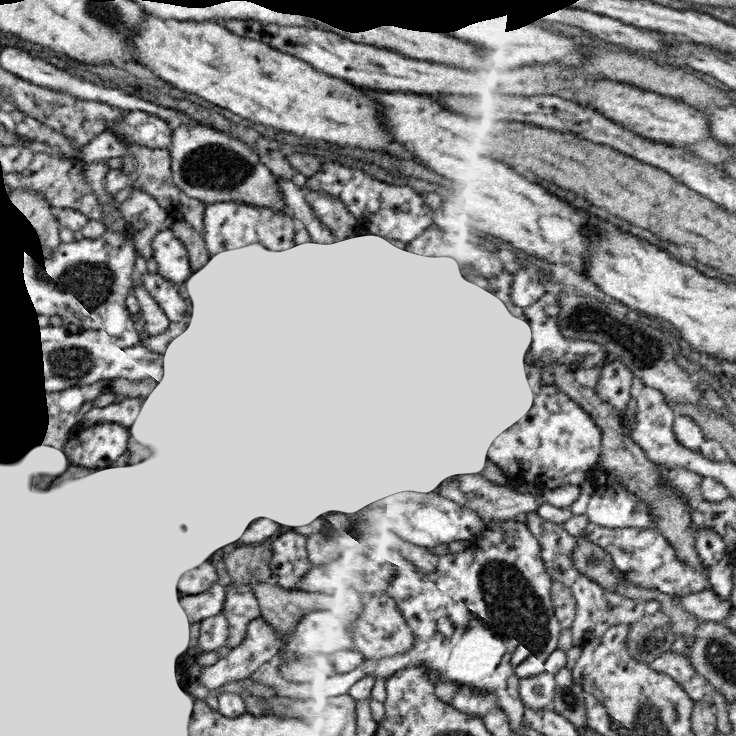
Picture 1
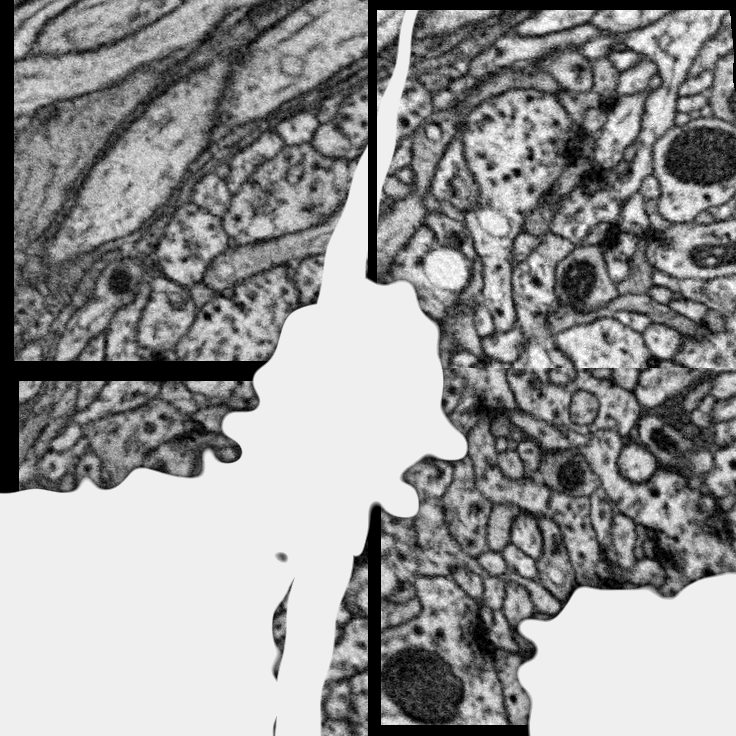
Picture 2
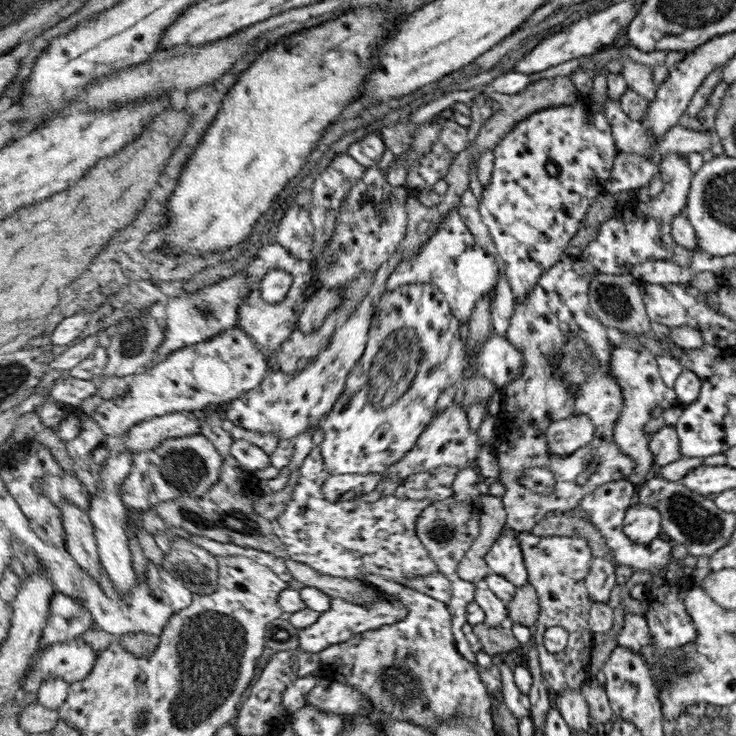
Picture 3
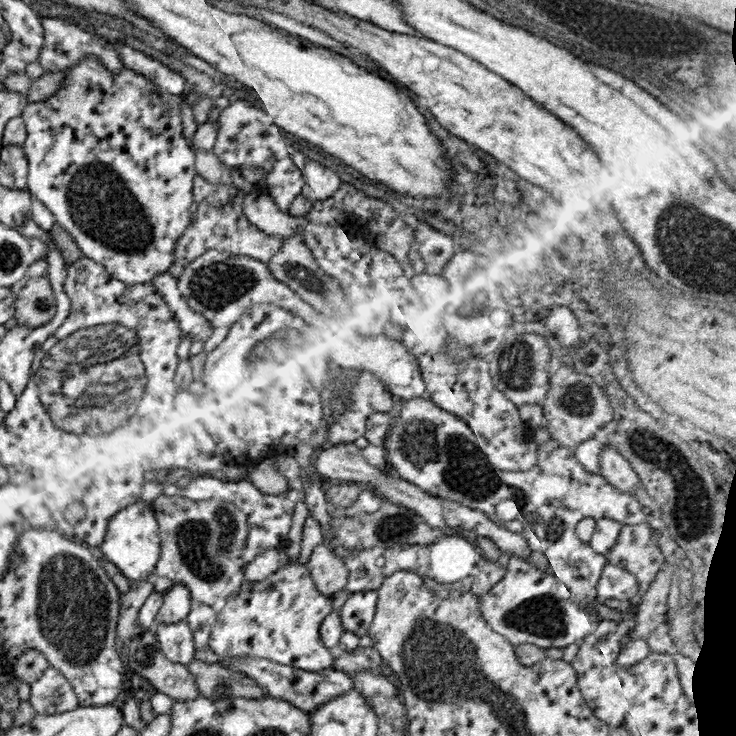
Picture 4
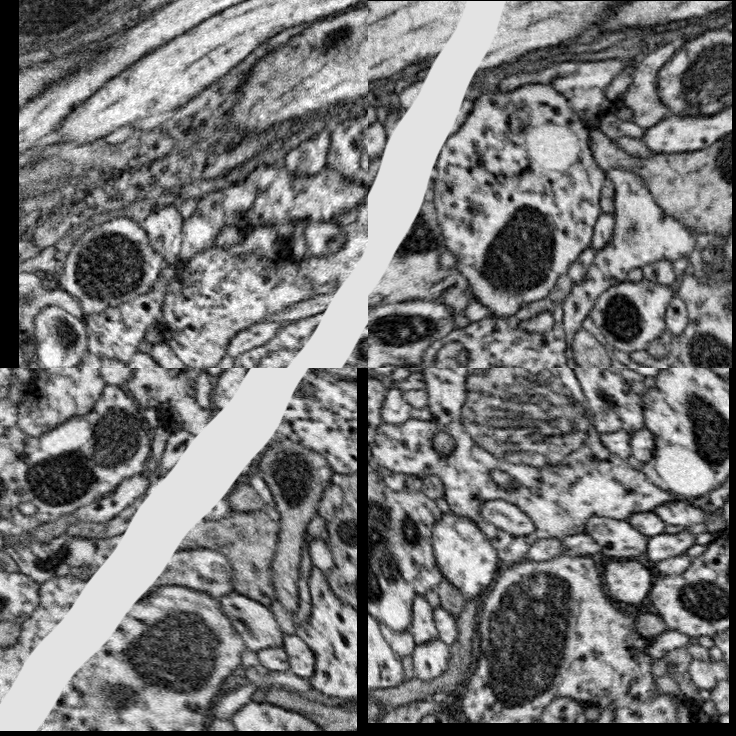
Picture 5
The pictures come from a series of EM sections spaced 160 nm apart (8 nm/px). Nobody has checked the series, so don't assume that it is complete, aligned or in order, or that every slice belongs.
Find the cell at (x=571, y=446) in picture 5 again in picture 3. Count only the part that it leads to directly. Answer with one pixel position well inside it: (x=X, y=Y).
(x=567, y=348)

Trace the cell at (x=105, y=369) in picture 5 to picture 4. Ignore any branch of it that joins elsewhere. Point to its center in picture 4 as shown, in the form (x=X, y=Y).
(x=397, y=370)

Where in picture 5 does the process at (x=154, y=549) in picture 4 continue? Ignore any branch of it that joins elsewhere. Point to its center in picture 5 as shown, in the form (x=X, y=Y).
(x=466, y=558)

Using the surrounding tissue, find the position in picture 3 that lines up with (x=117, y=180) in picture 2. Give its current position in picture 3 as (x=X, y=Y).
(x=191, y=206)

